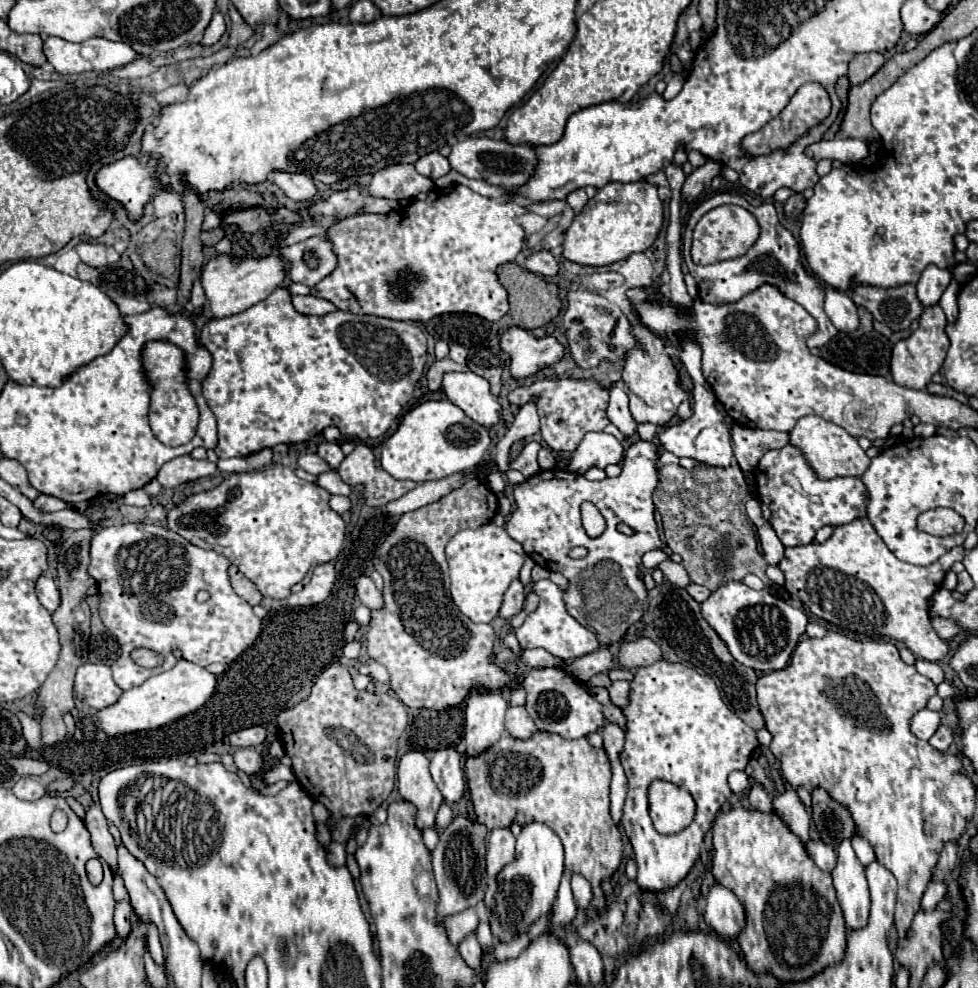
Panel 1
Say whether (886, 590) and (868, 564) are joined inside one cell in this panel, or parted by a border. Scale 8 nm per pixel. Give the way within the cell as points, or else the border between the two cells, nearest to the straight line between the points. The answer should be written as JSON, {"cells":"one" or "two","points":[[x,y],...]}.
{"cells":"one","points":[[883,576]]}

